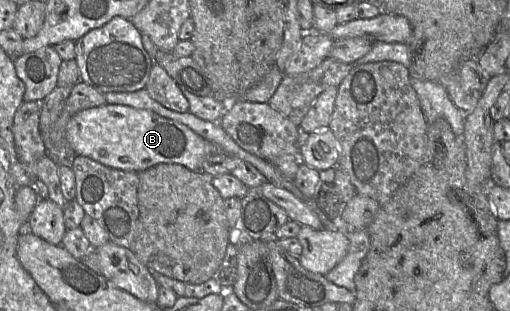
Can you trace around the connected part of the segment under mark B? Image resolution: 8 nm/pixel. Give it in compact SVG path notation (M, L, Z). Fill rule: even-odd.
M109 103L72 116L66 127L66 138L77 155L89 157L108 167L135 172L163 163L204 172L204 160L215 152L223 152L184 124L150 110Z

